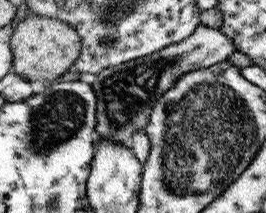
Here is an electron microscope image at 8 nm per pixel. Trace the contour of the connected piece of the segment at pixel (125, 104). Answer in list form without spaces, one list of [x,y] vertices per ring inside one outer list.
[[[203,24],[199,25],[198,29],[190,37],[184,39],[182,42],[172,43],[165,50],[157,51],[155,54],[147,55],[145,58],[120,63],[117,66],[103,70],[102,73],[93,75],[90,77],[90,82],[93,84],[98,98],[96,137],[122,143],[122,145],[132,151],[136,131],[138,129],[145,130],[145,127],[150,123],[150,117],[158,99],[167,90],[170,90],[183,74],[214,66],[216,63],[224,62],[231,55],[236,56],[237,53],[235,52],[234,43],[226,36],[225,32],[221,31],[220,28],[211,28]]]

